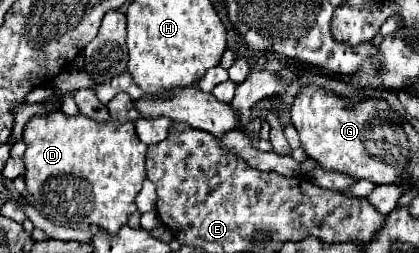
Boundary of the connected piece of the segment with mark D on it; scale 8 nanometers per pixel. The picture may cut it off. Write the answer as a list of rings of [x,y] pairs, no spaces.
[[[62,110],[46,116],[34,116],[24,128],[24,180],[34,202],[44,206],[38,208],[42,216],[56,224],[90,224],[102,226],[104,230],[118,230],[124,226],[128,216],[136,212],[136,194],[142,190],[146,178],[146,144],[140,142],[134,122],[96,122],[84,114],[68,116]]]

